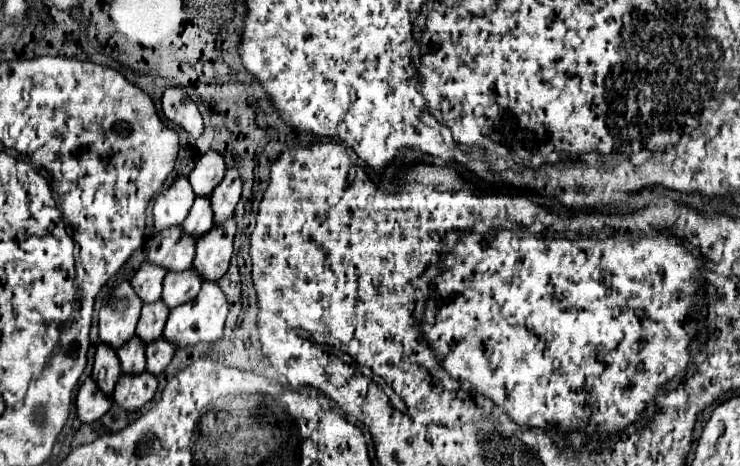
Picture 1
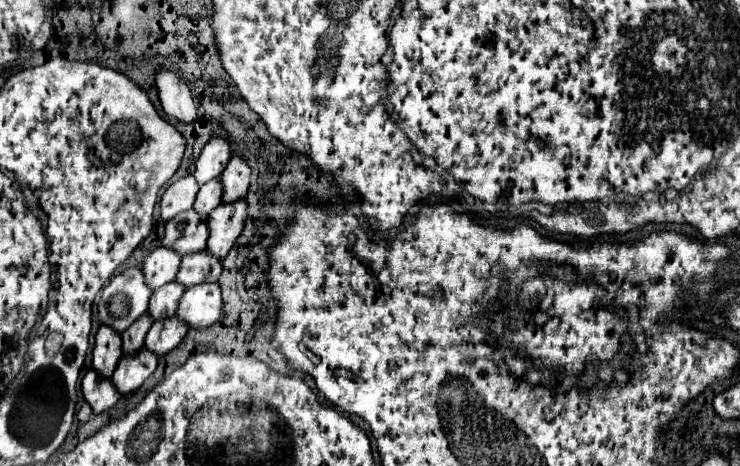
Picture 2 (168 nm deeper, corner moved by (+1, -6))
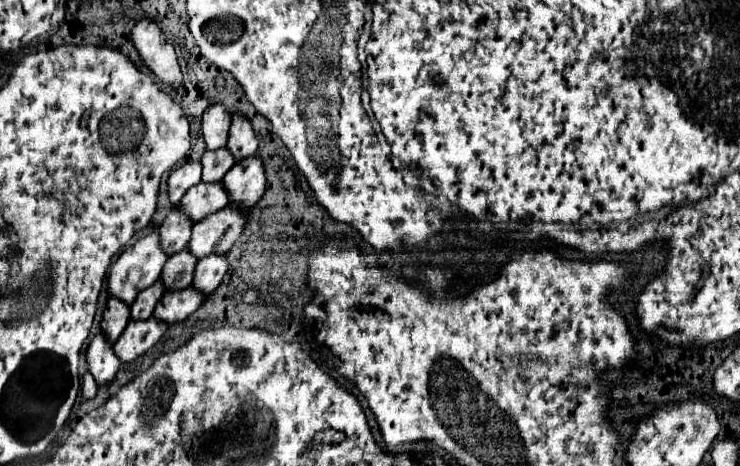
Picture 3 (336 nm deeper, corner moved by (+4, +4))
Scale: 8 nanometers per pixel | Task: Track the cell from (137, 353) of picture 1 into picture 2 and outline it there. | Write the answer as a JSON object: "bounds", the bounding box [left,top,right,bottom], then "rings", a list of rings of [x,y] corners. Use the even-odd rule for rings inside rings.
{"bounds":[121,313,153,355],"rings":[[[145,313],[127,331],[121,333],[123,355],[135,355],[135,353],[139,353],[139,349],[143,349],[143,339],[145,339],[151,325],[153,325],[151,317]]]}

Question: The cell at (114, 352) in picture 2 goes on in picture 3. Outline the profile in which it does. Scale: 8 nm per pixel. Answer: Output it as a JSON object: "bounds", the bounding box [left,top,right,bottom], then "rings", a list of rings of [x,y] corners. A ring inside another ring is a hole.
{"bounds":[102,297,130,341],"rings":[[[110,297],[102,317],[102,331],[108,335],[110,341],[116,341],[122,335],[128,319],[130,319],[130,307],[124,301]]]}

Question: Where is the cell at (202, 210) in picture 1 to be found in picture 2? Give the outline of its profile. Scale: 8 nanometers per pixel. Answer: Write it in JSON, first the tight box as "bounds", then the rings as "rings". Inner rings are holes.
{"bounds":[193,179,221,215],"rings":[[[213,179],[211,183],[205,183],[199,193],[197,193],[197,199],[195,199],[195,205],[193,209],[199,213],[199,215],[209,215],[215,207],[221,205],[221,199],[219,199],[219,179]]]}

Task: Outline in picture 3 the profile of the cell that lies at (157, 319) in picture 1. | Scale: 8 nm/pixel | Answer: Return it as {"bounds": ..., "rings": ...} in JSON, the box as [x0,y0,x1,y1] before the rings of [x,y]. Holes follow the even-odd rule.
{"bounds":[162,249,198,289],"rings":[[[188,249],[174,253],[162,269],[162,281],[164,281],[166,289],[182,289],[182,287],[192,285],[196,263],[198,263],[198,259]]]}

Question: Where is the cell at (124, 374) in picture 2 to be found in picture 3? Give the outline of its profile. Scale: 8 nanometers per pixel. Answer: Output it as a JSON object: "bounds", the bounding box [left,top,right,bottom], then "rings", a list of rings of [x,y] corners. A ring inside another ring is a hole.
{"bounds":[114,317,168,363],"rings":[[[148,317],[144,321],[130,319],[120,339],[114,343],[114,351],[122,363],[134,363],[140,355],[144,355],[150,347],[158,343],[158,339],[166,333],[168,323],[158,321],[156,317]]]}

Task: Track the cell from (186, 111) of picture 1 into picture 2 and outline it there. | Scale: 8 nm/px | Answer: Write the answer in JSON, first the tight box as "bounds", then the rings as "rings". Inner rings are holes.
{"bounds":[155,69,197,123],"rings":[[[163,69],[157,73],[155,83],[159,89],[161,107],[171,119],[177,119],[181,123],[193,123],[197,119],[195,103],[185,81],[181,81],[175,73]]]}

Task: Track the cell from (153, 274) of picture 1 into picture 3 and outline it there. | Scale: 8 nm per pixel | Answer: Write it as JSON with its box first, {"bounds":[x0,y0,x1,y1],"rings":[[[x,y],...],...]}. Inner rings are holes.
{"bounds":[158,205,194,255],"rings":[[[174,205],[168,217],[164,219],[162,227],[158,229],[162,237],[162,247],[164,251],[168,251],[168,255],[174,255],[188,245],[192,235],[192,225],[194,221],[180,209],[180,205]]]}

